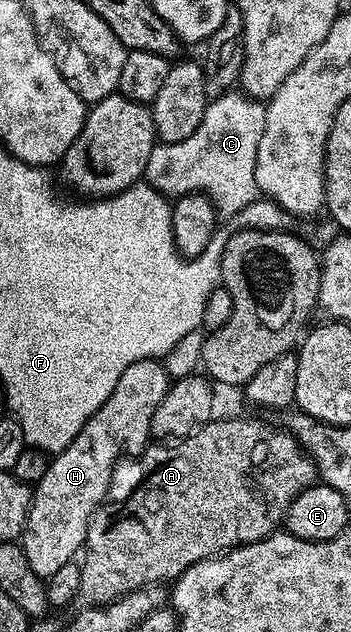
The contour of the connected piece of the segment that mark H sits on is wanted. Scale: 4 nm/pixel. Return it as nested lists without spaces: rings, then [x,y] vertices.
[[[139,359],[139,363],[131,363],[131,367],[119,375],[119,383],[115,383],[115,391],[111,391],[107,403],[87,419],[70,445],[46,464],[43,479],[39,479],[32,490],[27,519],[19,538],[23,555],[27,555],[27,563],[31,563],[31,571],[35,571],[37,577],[47,579],[55,575],[63,563],[74,560],[82,552],[89,520],[109,492],[114,467],[126,455],[142,453],[150,444],[151,419],[155,415],[155,407],[163,403],[170,384],[170,375],[160,360]]]

